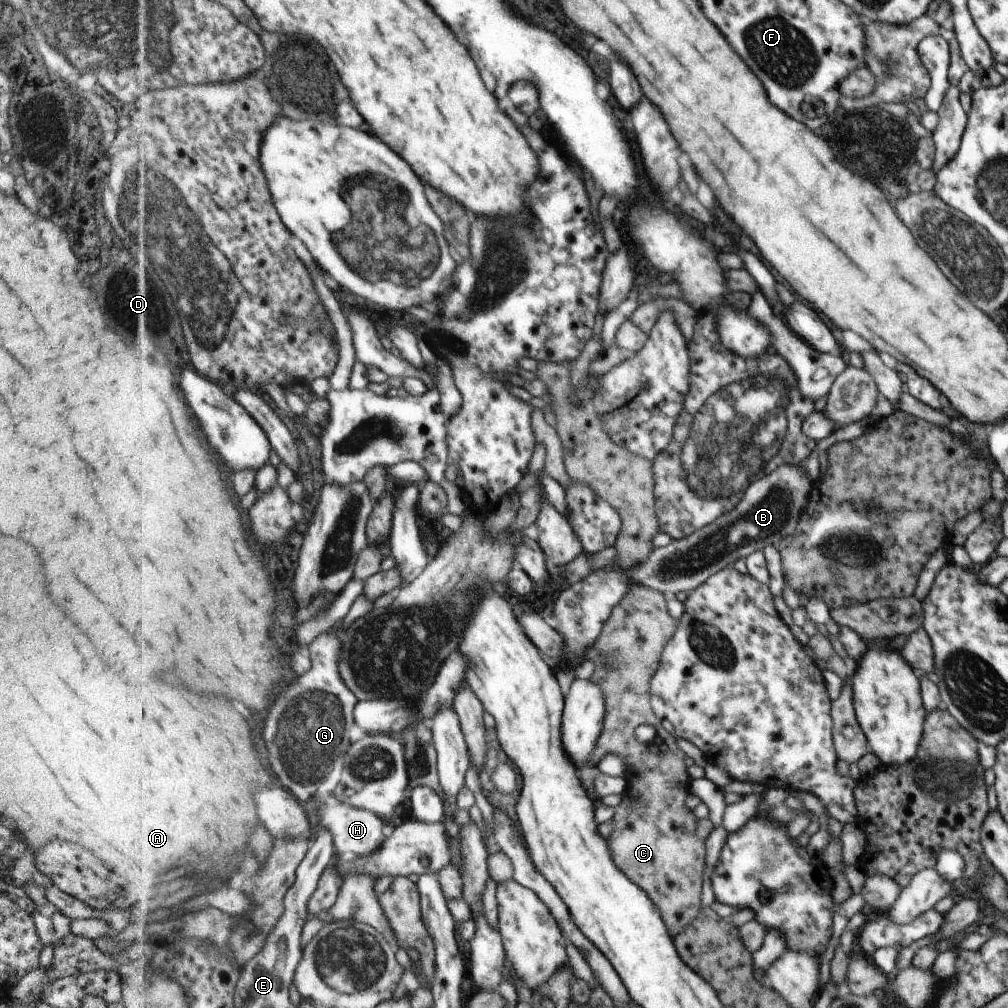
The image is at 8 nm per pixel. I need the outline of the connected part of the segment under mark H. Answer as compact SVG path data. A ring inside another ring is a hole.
M345 803L321 806L319 818L322 830L334 834L337 854L347 854L349 851L358 856L372 855L384 843L389 830L391 830L388 821L383 820L373 811Z

